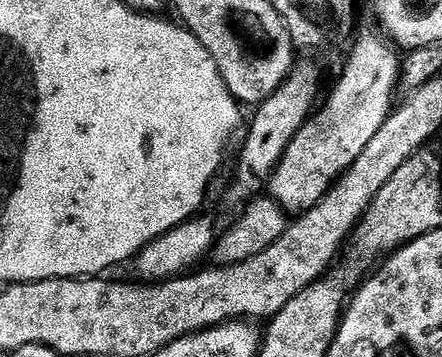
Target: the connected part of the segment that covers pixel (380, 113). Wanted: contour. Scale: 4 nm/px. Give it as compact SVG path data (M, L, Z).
M371 30L358 31L354 39L355 47L351 50L351 59L347 62L347 68L343 72L339 83L332 90L327 98L327 103L323 107L320 105L315 113L307 119L307 123L293 136L289 148L283 153L282 160L277 164L277 168L271 173L269 183L269 194L281 204L281 208L286 210L288 215L298 216L309 212L327 194L327 191L343 177L348 168L365 152L365 147L369 145L369 140L377 136L381 129L381 124L385 124L387 117L391 115L393 101L391 97L396 97L399 84L399 67L401 65L401 54L398 49L382 33L374 34Z

